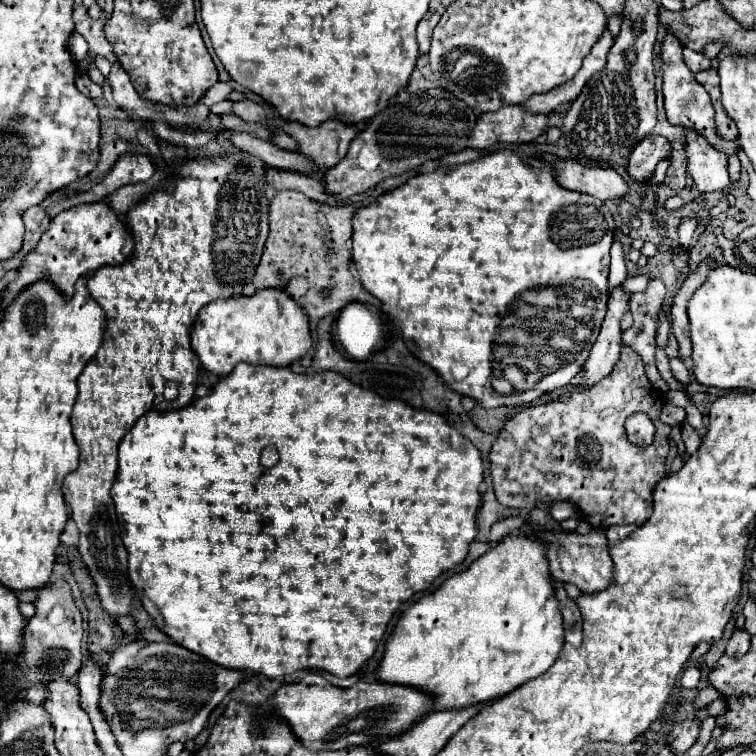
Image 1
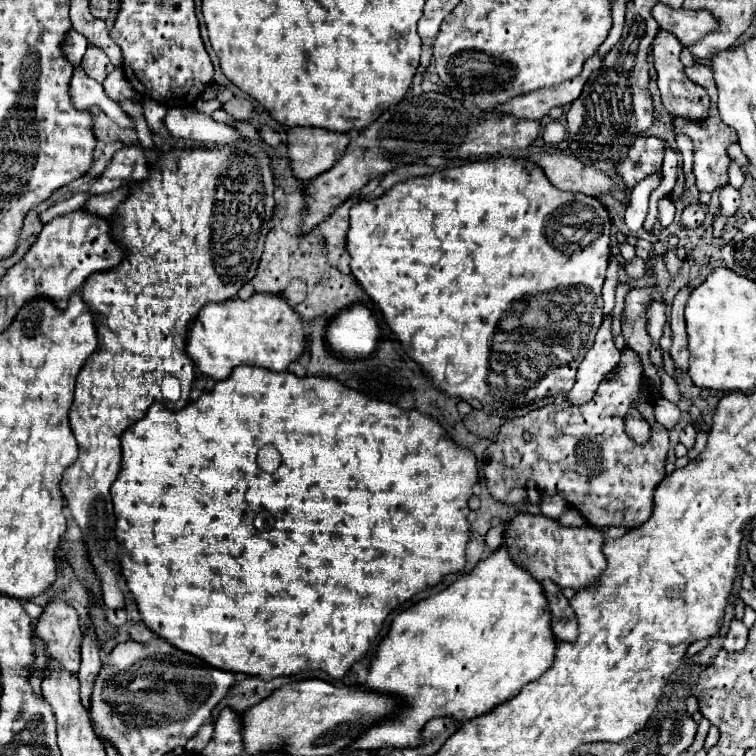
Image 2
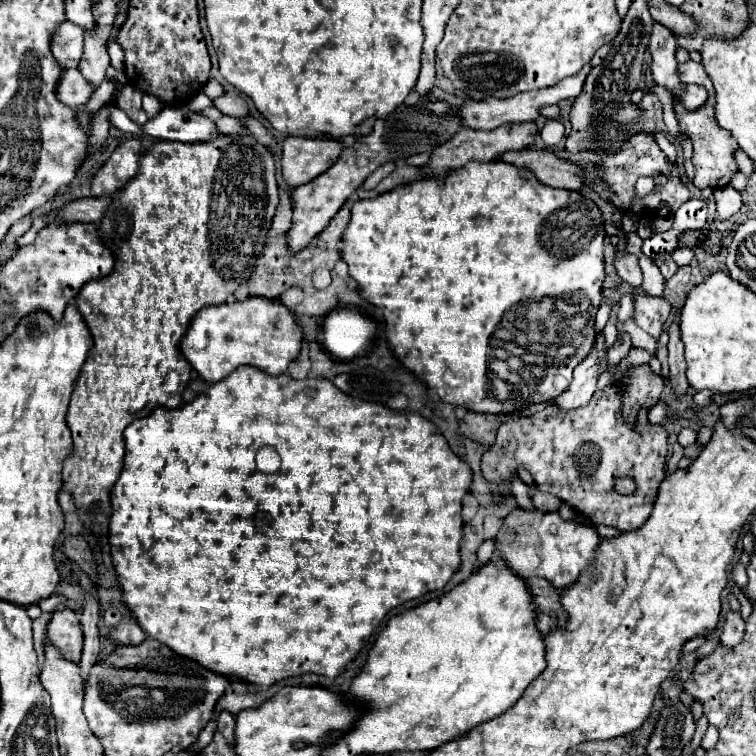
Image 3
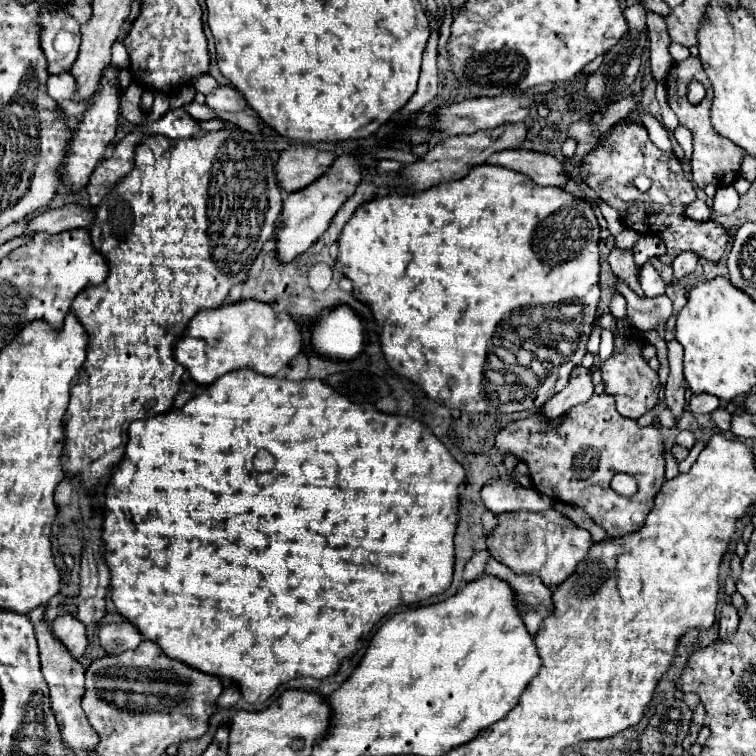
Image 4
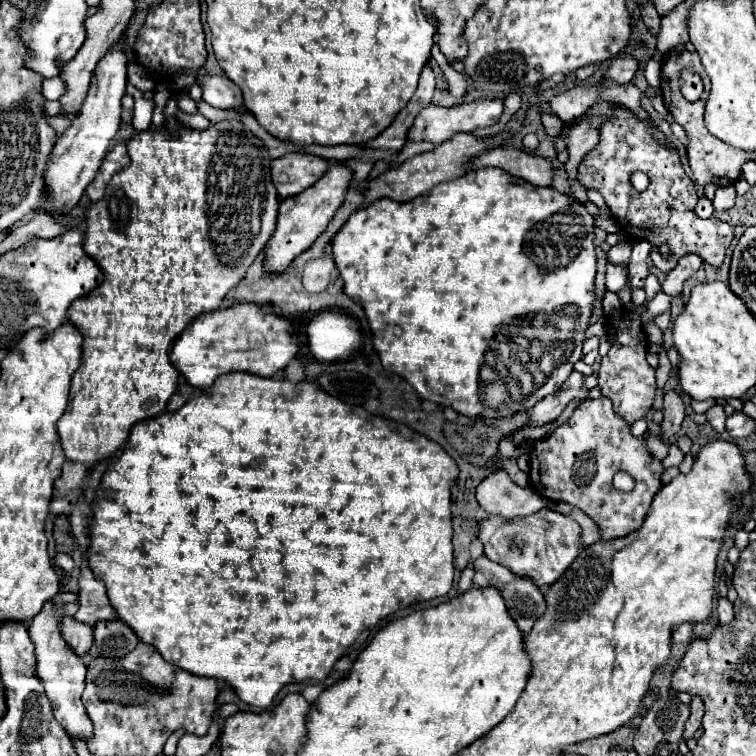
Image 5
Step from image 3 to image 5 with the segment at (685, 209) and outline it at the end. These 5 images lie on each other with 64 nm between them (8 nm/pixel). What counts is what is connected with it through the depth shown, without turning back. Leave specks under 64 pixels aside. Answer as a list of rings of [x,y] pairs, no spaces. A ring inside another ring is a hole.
[[[706,196],[699,198],[694,210],[696,210],[696,214],[700,216],[700,218],[707,219],[711,217],[714,212],[712,200]]]

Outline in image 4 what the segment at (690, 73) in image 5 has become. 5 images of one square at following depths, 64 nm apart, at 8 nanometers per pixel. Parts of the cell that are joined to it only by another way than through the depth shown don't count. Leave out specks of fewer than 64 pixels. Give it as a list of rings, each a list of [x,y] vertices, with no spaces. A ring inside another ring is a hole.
[[[690,80],[686,94],[688,94],[688,100],[690,100],[692,104],[696,104],[696,102],[700,102],[700,100],[704,98],[706,92],[704,92],[704,86],[702,86],[698,80]]]

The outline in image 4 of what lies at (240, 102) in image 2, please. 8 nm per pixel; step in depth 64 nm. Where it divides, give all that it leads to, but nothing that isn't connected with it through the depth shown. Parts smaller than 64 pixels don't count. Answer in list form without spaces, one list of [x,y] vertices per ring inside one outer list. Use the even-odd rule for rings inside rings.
[[[218,84],[216,90],[206,94],[206,104],[214,110],[226,110],[226,112],[242,112],[248,108],[244,96],[228,84]]]

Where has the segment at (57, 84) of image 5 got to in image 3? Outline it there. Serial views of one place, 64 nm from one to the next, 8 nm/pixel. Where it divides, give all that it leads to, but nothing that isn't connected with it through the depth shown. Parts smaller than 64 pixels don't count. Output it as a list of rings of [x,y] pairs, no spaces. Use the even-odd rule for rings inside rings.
[[[78,68],[66,70],[60,78],[62,80],[56,88],[56,96],[58,96],[58,100],[62,100],[70,108],[82,106],[88,100],[88,96],[91,96],[96,89],[91,84],[86,84],[86,80],[82,80]]]

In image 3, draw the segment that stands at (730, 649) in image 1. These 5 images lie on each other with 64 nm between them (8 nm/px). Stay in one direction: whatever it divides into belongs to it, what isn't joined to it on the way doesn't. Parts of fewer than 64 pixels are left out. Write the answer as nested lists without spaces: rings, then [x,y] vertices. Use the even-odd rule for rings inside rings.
[[[726,612],[726,620],[724,620],[724,628],[720,634],[720,642],[724,646],[736,646],[742,640],[742,632],[744,632],[744,620],[740,616],[740,612]]]

